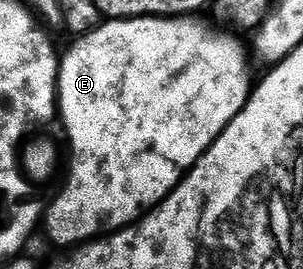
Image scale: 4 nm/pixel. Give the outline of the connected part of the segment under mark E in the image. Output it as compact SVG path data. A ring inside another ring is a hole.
M144 16L142 18L117 18L114 20L107 20L100 24L93 32L76 37L75 42L67 50L67 55L62 55L59 63L59 80L57 83L57 91L61 94L61 104L59 106L59 117L63 119L63 129L65 131L65 138L69 145L73 148L73 173L71 174L71 185L63 191L63 197L58 197L57 200L51 203L51 206L46 210L45 226L47 224L47 234L59 246L67 246L66 248L74 248L82 243L98 239L104 233L103 226L108 226L108 231L114 232L123 229L124 226L130 226L133 222L138 222L140 218L149 210L154 210L160 202L164 202L175 187L183 180L184 174L197 164L197 160L202 154L218 140L221 132L225 132L225 128L235 117L241 112L241 108L245 108L247 97L251 94L253 89L253 81L251 82L251 66L247 63L247 50L234 38L231 34L222 34L219 30L214 30L211 26L206 26L203 22L198 22L198 17L195 16Z

